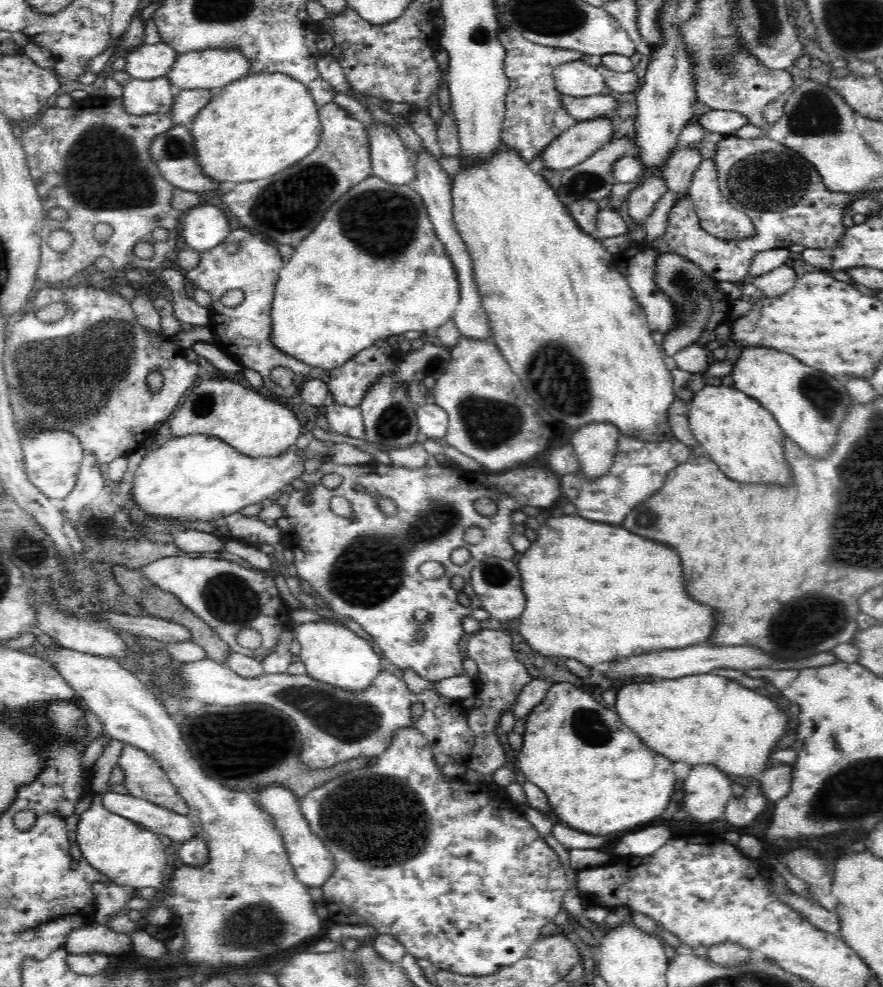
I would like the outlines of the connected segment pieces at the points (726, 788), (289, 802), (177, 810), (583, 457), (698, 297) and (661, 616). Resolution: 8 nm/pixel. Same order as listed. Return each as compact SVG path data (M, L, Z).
M696 765L683 782L686 816L700 823L725 819L726 806L733 797L730 776L714 765Z
M271 785L255 796L257 804L268 812L282 832L286 853L294 873L306 887L322 887L334 874L334 857L326 845L313 833L309 823L300 811L299 798L292 791L279 785Z
M124 743L117 766L124 771L126 779L123 784L130 795L153 802L175 814L190 814L190 808L167 778L166 772L144 750Z
M592 422L578 428L570 445L575 452L580 472L586 480L596 480L608 470L617 454L619 428L612 422Z
M666 251L657 256L654 283L670 299L675 308L675 325L661 342L664 354L672 357L679 350L696 343L696 340L700 340L705 336L708 318L712 316L712 300L711 296L709 296L709 286L718 286L718 291L722 293L722 297L726 297L726 299L732 300L734 303L741 303L743 295L742 288L736 283L714 280L702 270L702 267L682 257L682 255L674 253L674 251Z
M580 516L548 518L538 530L538 538L517 556L516 563L526 606L512 626L542 656L574 658L592 667L652 650L700 644L716 626L714 610L686 596L678 552L618 526L590 522Z

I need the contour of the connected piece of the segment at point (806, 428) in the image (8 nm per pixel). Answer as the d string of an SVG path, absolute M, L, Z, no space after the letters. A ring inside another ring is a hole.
M765 346L744 348L733 364L733 386L767 408L783 433L812 458L826 458L838 440L840 424L853 404L841 379L800 362L795 356Z

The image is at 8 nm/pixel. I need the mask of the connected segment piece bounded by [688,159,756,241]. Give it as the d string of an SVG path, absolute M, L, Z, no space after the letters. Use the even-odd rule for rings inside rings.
M704 159L700 162L700 166L692 178L688 194L694 203L701 228L706 234L729 241L753 237L756 234L756 227L752 219L734 208L720 193L714 159Z

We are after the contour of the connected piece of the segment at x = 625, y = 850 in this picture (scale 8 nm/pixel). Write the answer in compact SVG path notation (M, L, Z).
M652 826L642 832L624 836L616 846L613 846L616 854L626 854L631 856L646 856L662 848L674 834L668 830L668 827Z

